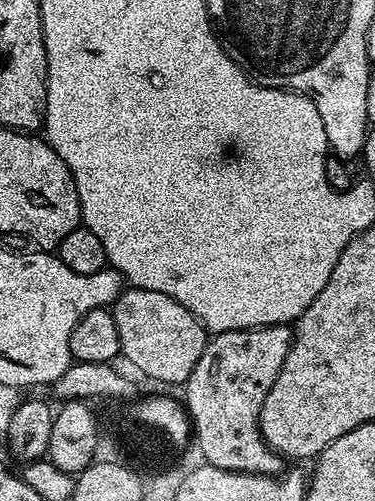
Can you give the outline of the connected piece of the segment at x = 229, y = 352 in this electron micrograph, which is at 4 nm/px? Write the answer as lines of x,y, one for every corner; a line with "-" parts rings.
278,323
268,327
221,331
208,338
207,348
201,353
197,365
193,365
193,373
189,373
185,384
185,408
190,416
194,442
199,442
199,451
207,458
204,460
210,466
250,475
276,476
284,470
284,460
272,451
259,431
259,414
269,389
273,389
273,381
277,381
277,373
281,373
281,365
285,365
292,334
292,328
288,324

